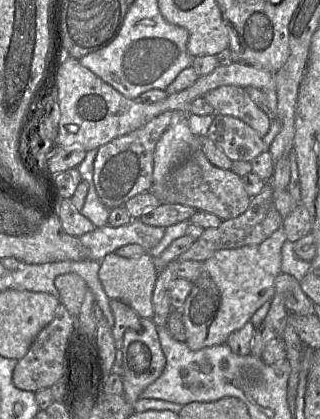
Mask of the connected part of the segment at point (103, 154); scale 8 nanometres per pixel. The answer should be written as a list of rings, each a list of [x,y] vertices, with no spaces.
[[[165,112],[145,126],[98,148],[94,159],[93,184],[98,197],[108,209],[123,206],[137,194],[150,192],[153,185],[153,156],[156,144],[163,133],[184,115],[184,112]]]

